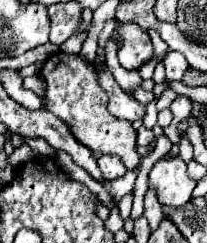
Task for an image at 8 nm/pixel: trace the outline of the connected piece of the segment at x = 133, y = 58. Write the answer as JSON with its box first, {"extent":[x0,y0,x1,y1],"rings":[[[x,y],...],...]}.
{"extent":[111,22,153,70],"rings":[[[117,22],[111,40],[117,44],[119,62],[127,70],[139,70],[153,56],[149,32],[133,22]]]}

